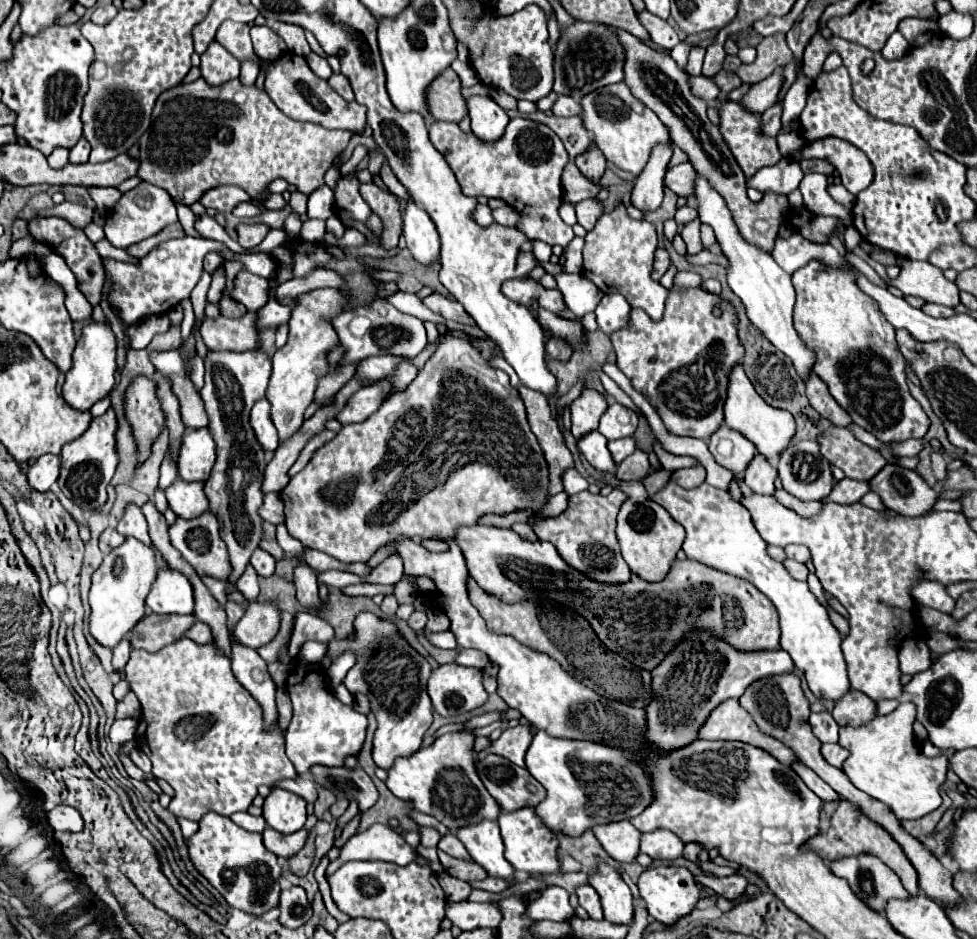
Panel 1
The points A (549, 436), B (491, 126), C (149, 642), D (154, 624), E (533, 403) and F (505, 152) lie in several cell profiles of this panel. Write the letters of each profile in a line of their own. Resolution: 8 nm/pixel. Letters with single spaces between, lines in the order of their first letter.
A E
B
C D
F

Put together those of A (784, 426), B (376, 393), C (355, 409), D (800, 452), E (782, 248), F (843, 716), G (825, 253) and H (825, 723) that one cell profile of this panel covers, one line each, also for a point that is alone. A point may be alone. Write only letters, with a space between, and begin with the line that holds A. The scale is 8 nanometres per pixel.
A
B C
D
E G
F
H

